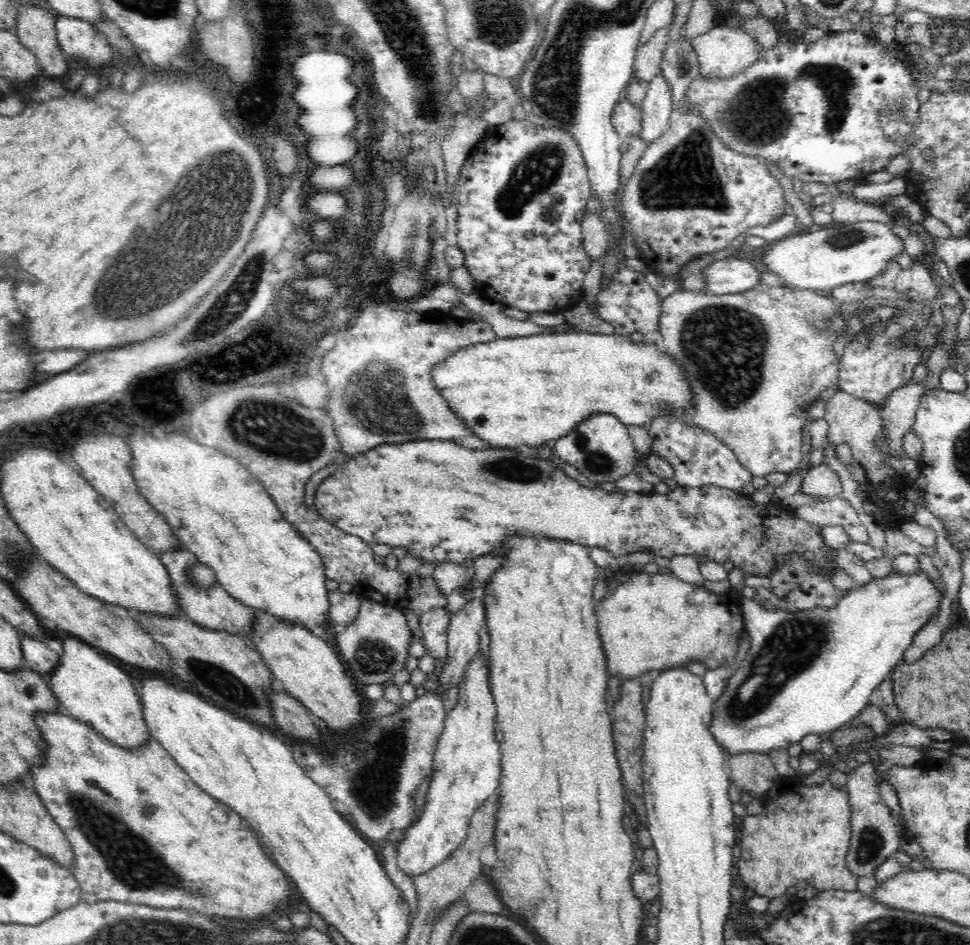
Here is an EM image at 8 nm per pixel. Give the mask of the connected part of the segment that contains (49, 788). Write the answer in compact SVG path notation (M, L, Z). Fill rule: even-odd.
M38 711L35 714L36 726L40 729L41 737L45 740L47 751L43 754L43 765L31 766L29 774L34 784L35 791L39 794L43 806L48 809L55 823L62 829L74 853L74 862L70 872L78 880L80 889L84 893L92 893L98 897L98 901L117 902L130 904L144 904L152 908L168 908L169 910L192 910L202 912L216 918L232 918L232 920L244 920L254 922L262 918L270 917L280 912L288 912L291 898L291 888L284 871L268 857L256 836L256 832L248 824L246 819L238 815L231 807L210 796L203 791L191 776L170 756L170 753L154 738L150 737L142 747L124 749L106 737L95 731L92 726L74 720L72 715L60 711ZM212 810L225 810L226 822L216 822L216 816L212 816Z

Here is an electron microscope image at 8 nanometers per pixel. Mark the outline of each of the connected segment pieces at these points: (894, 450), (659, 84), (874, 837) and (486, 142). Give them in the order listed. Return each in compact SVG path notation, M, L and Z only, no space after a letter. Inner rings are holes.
M908 381L888 396L883 406L885 430L884 438L888 439L888 455L902 459L906 456L903 448L904 436L913 431L915 416L926 392L926 383Z
M660 74L648 84L647 94L641 104L642 124L638 136L649 145L661 137L669 127L672 108L671 88Z
M872 763L852 765L847 771L845 788L851 806L851 844L846 862L856 877L874 876L874 871L884 860L900 848L904 838L898 837L898 823L890 808L880 800L876 773Z
M513 118L504 122L499 126L490 125L484 140L480 140L480 144L468 156L468 160L462 165L458 180L454 185L452 197L458 203L458 217L455 243L463 250L465 259L463 266L468 269L470 276L474 279L474 292L484 295L489 299L497 300L504 306L514 306L518 310L524 312L549 312L556 311L559 307L571 306L575 301L582 298L582 280L586 276L586 272L590 270L590 256L584 249L584 237L582 232L581 218L586 212L586 207L592 202L591 184L587 175L588 167L578 146L578 143L572 138L569 132L563 128L552 128L543 125L534 125L528 118L524 120L514 120ZM526 232L534 232L533 238L526 238Z

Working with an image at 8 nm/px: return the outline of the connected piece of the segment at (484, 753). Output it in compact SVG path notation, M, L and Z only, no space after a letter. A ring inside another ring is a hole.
M477 653L464 672L464 679L459 685L456 706L446 714L445 727L433 758L433 772L430 786L427 788L424 810L417 822L405 828L404 838L397 844L397 865L405 878L420 876L449 859L452 853L462 846L468 834L473 812L476 812L487 798L498 791L502 765L499 742L494 736L496 711L496 703L490 689L489 662Z

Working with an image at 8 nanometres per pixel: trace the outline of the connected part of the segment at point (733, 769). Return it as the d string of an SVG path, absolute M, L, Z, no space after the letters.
M759 752L726 755L726 768L731 782L756 798L764 795L778 776L770 756Z

